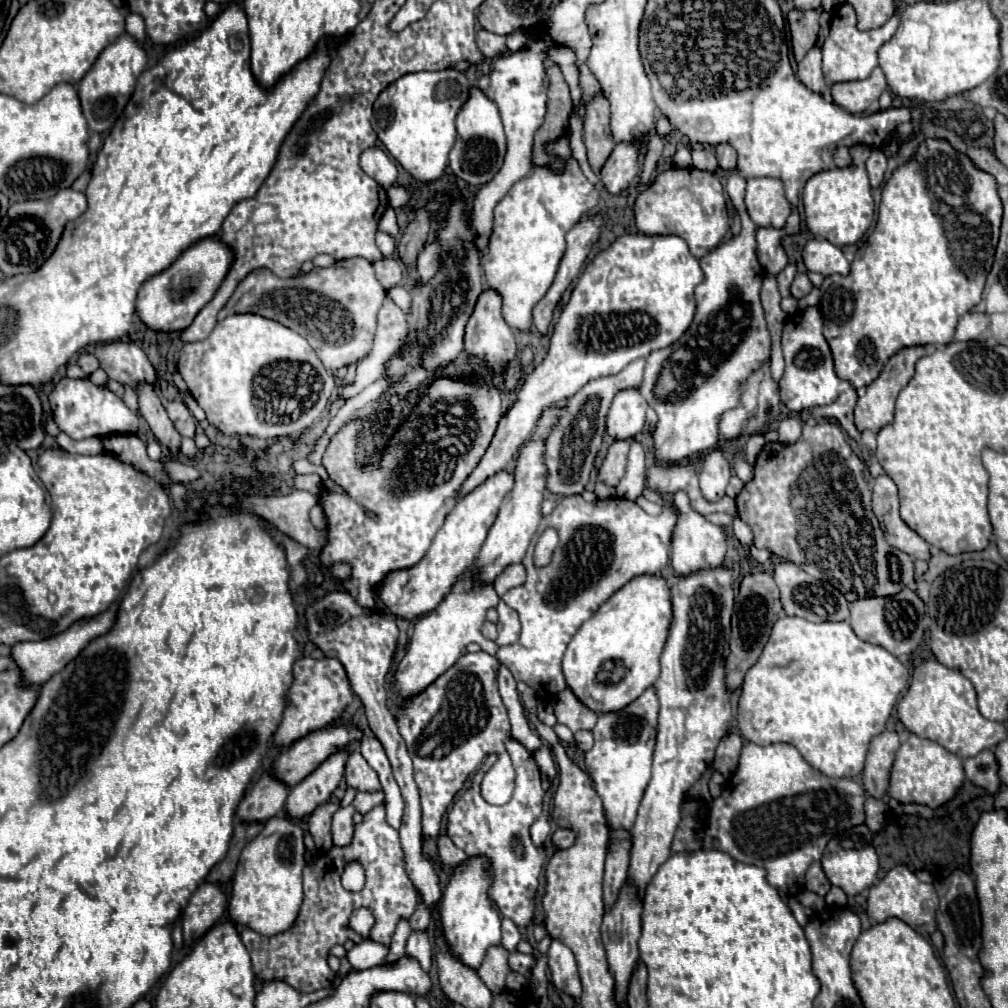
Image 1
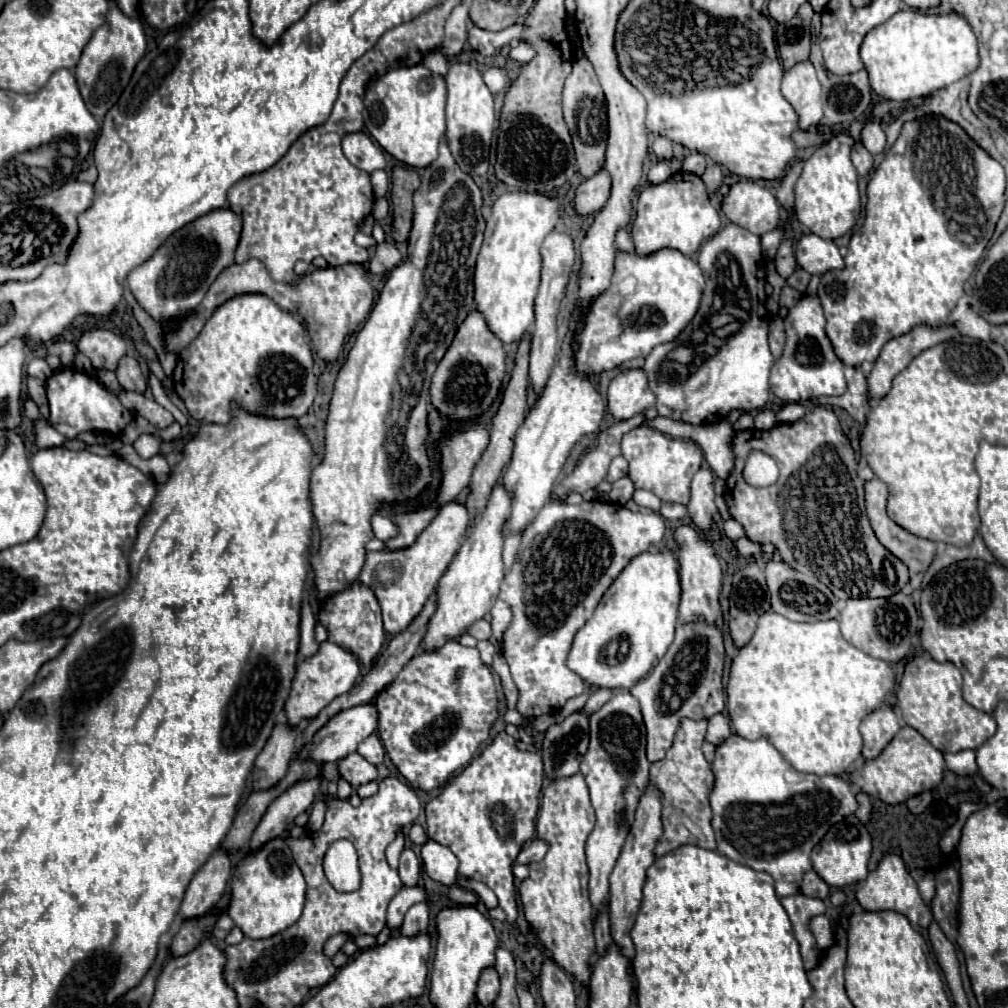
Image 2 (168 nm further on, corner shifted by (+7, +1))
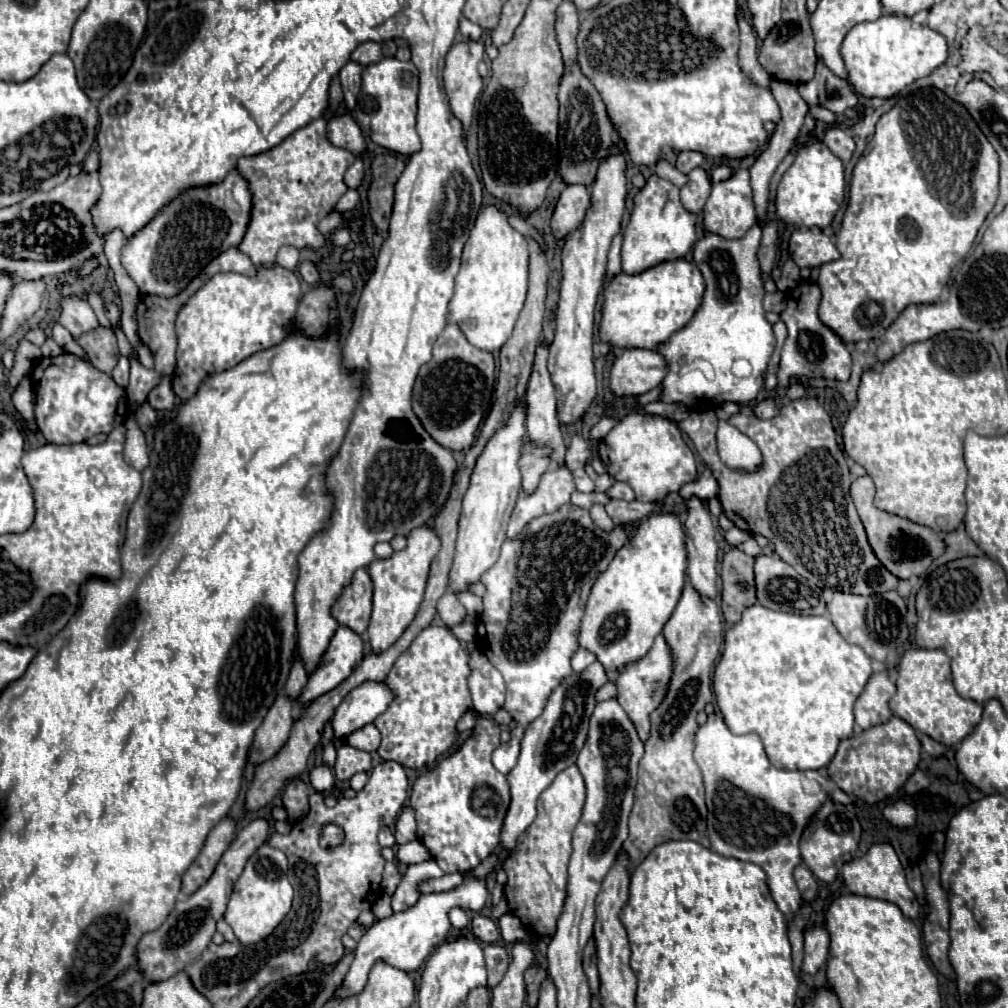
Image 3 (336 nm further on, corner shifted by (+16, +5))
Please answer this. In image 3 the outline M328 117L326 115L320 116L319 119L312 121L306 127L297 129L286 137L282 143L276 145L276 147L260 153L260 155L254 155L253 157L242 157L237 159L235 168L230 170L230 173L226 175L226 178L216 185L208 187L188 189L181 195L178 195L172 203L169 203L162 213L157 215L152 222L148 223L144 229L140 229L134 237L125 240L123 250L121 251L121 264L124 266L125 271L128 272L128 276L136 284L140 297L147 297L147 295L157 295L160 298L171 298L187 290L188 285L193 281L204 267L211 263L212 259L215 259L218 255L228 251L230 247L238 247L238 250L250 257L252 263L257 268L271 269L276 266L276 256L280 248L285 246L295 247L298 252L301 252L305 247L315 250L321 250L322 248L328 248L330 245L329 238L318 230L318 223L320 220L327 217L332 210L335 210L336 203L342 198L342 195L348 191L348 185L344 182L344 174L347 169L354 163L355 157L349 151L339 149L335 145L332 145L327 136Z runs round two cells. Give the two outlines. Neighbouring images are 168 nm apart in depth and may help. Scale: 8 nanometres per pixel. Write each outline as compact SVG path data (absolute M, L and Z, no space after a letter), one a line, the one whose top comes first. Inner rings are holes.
M326 115L320 116L294 131L270 151L237 159L234 170L248 183L252 197L246 234L237 247L257 268L276 266L277 253L285 246L295 247L301 252L305 247L321 250L330 245L327 235L318 230L318 223L335 210L338 200L348 191L344 174L355 157L330 143L328 122Z
M234 169L216 185L188 189L178 195L144 229L125 240L121 251L121 264L136 284L140 297L157 295L160 298L171 298L187 290L189 283L211 263L212 259L241 243L246 234L251 209L252 197L249 194L248 183Z

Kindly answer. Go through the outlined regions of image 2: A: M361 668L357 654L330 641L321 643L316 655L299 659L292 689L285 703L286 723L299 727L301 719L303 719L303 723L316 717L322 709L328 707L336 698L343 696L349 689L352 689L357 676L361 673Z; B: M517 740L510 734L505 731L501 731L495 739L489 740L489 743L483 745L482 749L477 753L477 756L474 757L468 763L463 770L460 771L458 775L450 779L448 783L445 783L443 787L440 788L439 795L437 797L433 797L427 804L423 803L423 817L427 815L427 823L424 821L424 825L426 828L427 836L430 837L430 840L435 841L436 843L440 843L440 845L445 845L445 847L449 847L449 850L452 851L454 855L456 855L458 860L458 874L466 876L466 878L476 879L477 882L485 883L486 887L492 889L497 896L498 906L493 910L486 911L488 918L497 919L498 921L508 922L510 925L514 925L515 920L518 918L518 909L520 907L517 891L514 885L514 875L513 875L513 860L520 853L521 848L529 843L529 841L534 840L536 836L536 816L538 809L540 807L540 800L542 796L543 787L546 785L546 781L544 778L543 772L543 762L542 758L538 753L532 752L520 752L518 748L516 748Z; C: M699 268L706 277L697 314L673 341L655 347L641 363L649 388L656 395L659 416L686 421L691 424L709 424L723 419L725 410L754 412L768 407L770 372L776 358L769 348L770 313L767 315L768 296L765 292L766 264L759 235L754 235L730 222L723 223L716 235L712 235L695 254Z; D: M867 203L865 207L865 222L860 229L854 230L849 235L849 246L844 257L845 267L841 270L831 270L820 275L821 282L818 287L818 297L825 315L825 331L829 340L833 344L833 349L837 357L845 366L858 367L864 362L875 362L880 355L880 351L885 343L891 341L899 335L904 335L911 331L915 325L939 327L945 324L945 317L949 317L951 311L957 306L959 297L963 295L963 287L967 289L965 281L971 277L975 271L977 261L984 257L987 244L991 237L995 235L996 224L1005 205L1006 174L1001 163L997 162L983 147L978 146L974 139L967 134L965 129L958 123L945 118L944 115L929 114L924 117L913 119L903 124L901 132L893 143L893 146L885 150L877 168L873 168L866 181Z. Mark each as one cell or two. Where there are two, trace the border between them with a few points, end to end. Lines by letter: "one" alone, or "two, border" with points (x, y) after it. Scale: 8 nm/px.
A: one
B: one
C: one
D: one

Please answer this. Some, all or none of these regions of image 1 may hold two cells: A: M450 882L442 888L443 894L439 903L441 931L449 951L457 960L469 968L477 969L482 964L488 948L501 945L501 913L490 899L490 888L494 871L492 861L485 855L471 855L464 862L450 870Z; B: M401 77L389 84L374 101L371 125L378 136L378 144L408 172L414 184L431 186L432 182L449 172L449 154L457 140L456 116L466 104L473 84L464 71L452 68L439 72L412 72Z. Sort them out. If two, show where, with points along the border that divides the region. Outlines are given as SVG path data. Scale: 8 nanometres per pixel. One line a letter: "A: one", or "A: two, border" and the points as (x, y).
A: one
B: one

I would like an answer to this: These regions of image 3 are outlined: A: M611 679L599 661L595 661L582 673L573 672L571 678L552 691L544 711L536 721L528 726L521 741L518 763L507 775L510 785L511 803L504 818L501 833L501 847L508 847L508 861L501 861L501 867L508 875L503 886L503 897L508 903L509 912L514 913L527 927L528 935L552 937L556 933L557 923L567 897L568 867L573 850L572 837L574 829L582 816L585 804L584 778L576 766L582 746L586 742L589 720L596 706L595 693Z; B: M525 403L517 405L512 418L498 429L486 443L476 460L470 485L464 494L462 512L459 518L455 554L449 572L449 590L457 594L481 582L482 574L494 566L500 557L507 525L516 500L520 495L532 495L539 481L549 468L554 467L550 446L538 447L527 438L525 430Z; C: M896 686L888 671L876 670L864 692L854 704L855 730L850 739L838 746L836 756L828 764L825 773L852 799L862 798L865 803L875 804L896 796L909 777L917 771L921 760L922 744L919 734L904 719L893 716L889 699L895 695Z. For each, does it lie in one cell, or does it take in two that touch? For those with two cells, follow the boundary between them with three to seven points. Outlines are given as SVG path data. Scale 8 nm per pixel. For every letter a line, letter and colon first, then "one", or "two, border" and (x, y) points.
A: two, border (574, 764), (565, 768), (539, 795), (536, 816), (518, 837), (514, 848), (509, 851)
B: two, border (526, 437), (519, 446), (518, 457), (521, 494)
C: two, border (893, 716), (881, 724), (876, 724), (864, 730), (856, 727)

